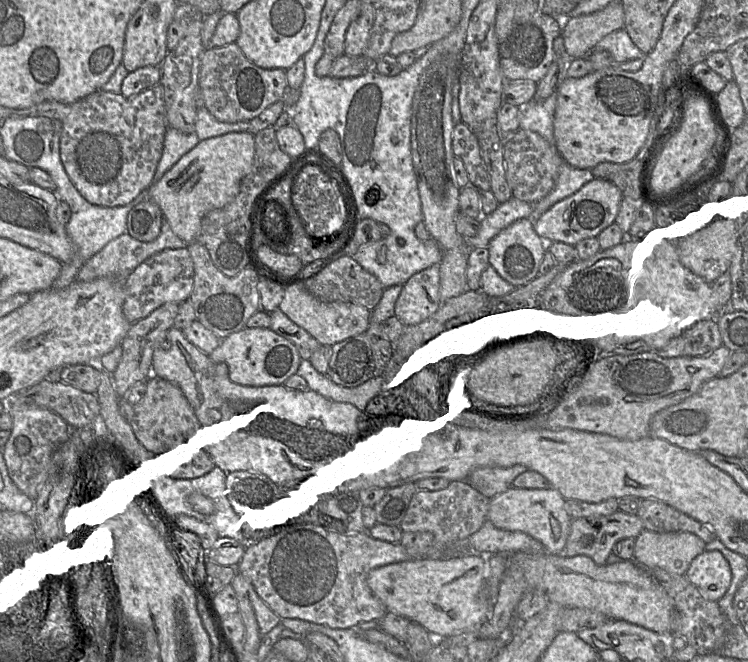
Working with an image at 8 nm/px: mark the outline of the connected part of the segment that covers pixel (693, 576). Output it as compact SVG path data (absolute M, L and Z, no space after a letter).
M717 550L703 551L691 562L685 576L708 600L718 602L732 582L729 562Z

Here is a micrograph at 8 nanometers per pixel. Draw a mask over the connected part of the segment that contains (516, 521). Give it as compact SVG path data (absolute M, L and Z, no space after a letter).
M510 487L490 499L487 520L498 529L524 533L536 539L552 555L561 555L564 550L572 521L565 509L565 498L553 487L548 489Z

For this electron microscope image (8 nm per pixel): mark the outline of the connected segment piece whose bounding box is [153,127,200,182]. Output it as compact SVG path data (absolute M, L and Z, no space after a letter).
M167 128L161 159L154 174L153 182L160 180L163 175L172 168L179 159L199 144L196 134L183 133L174 128Z

